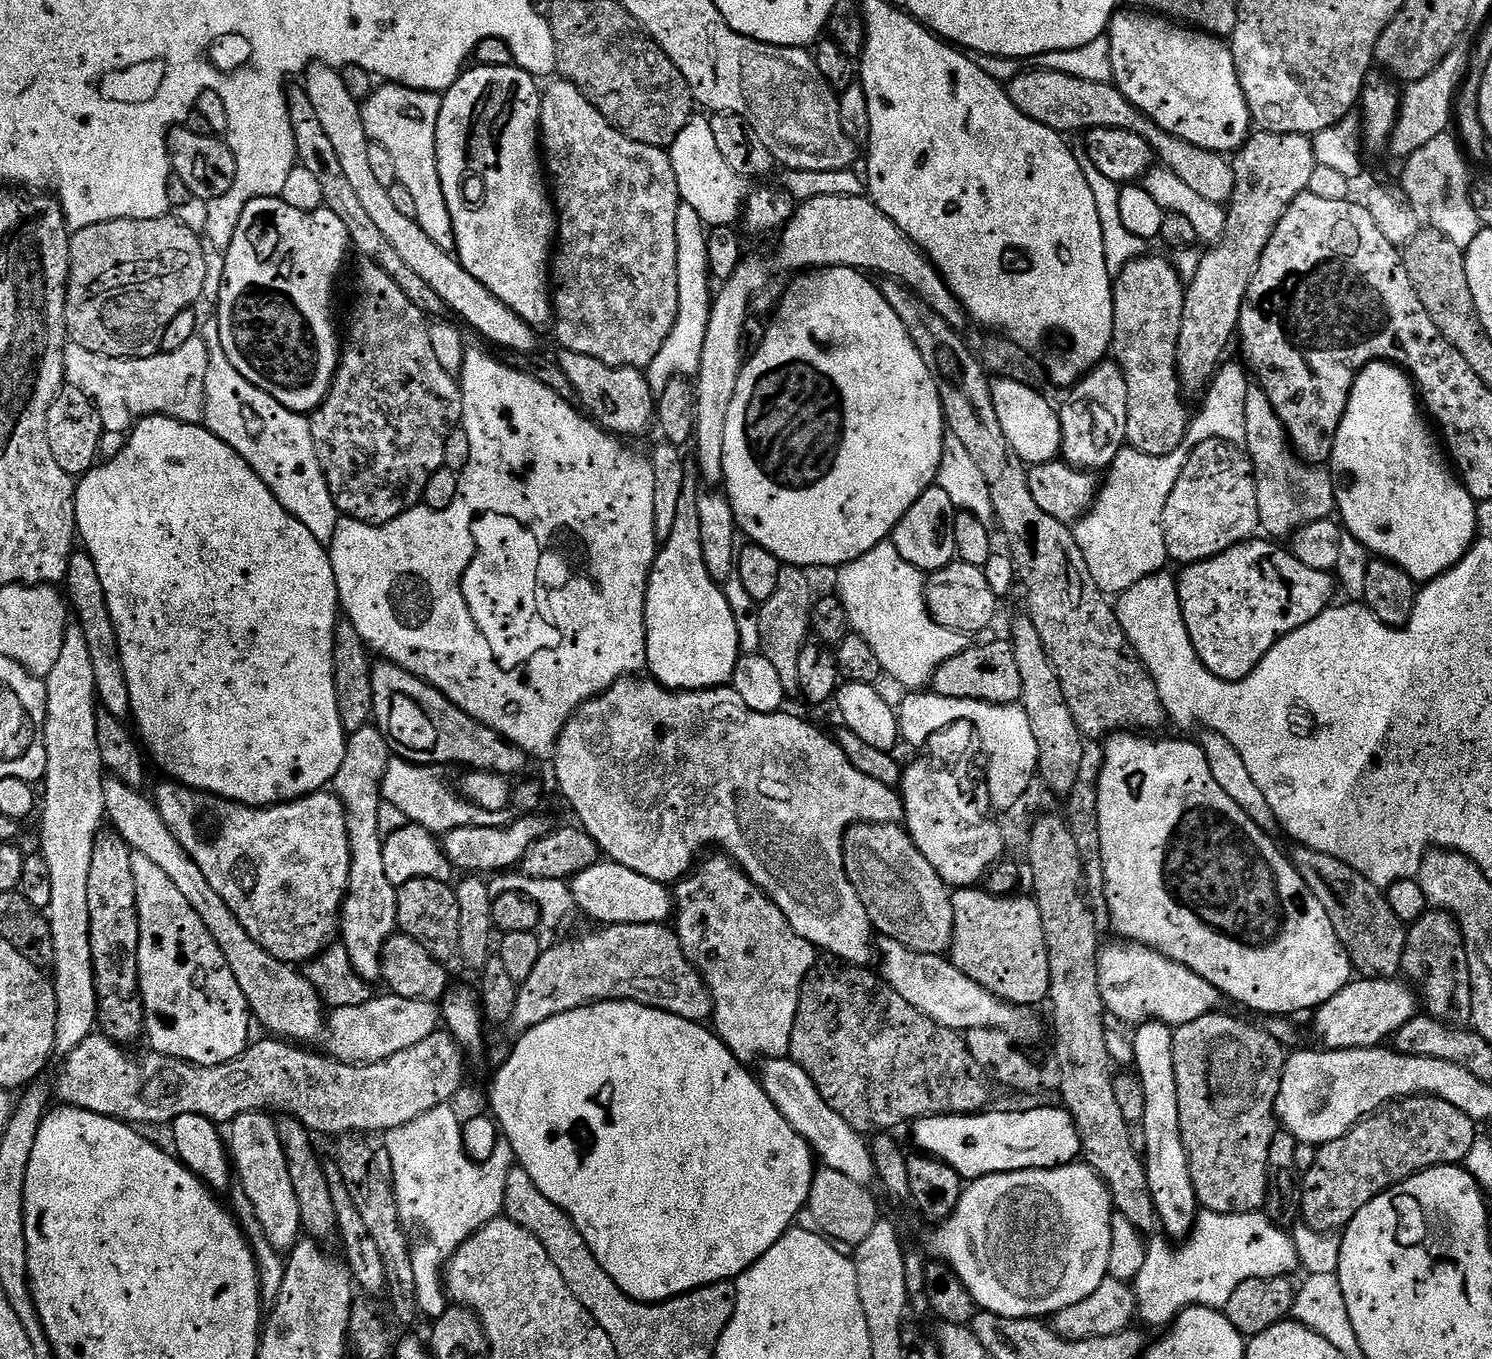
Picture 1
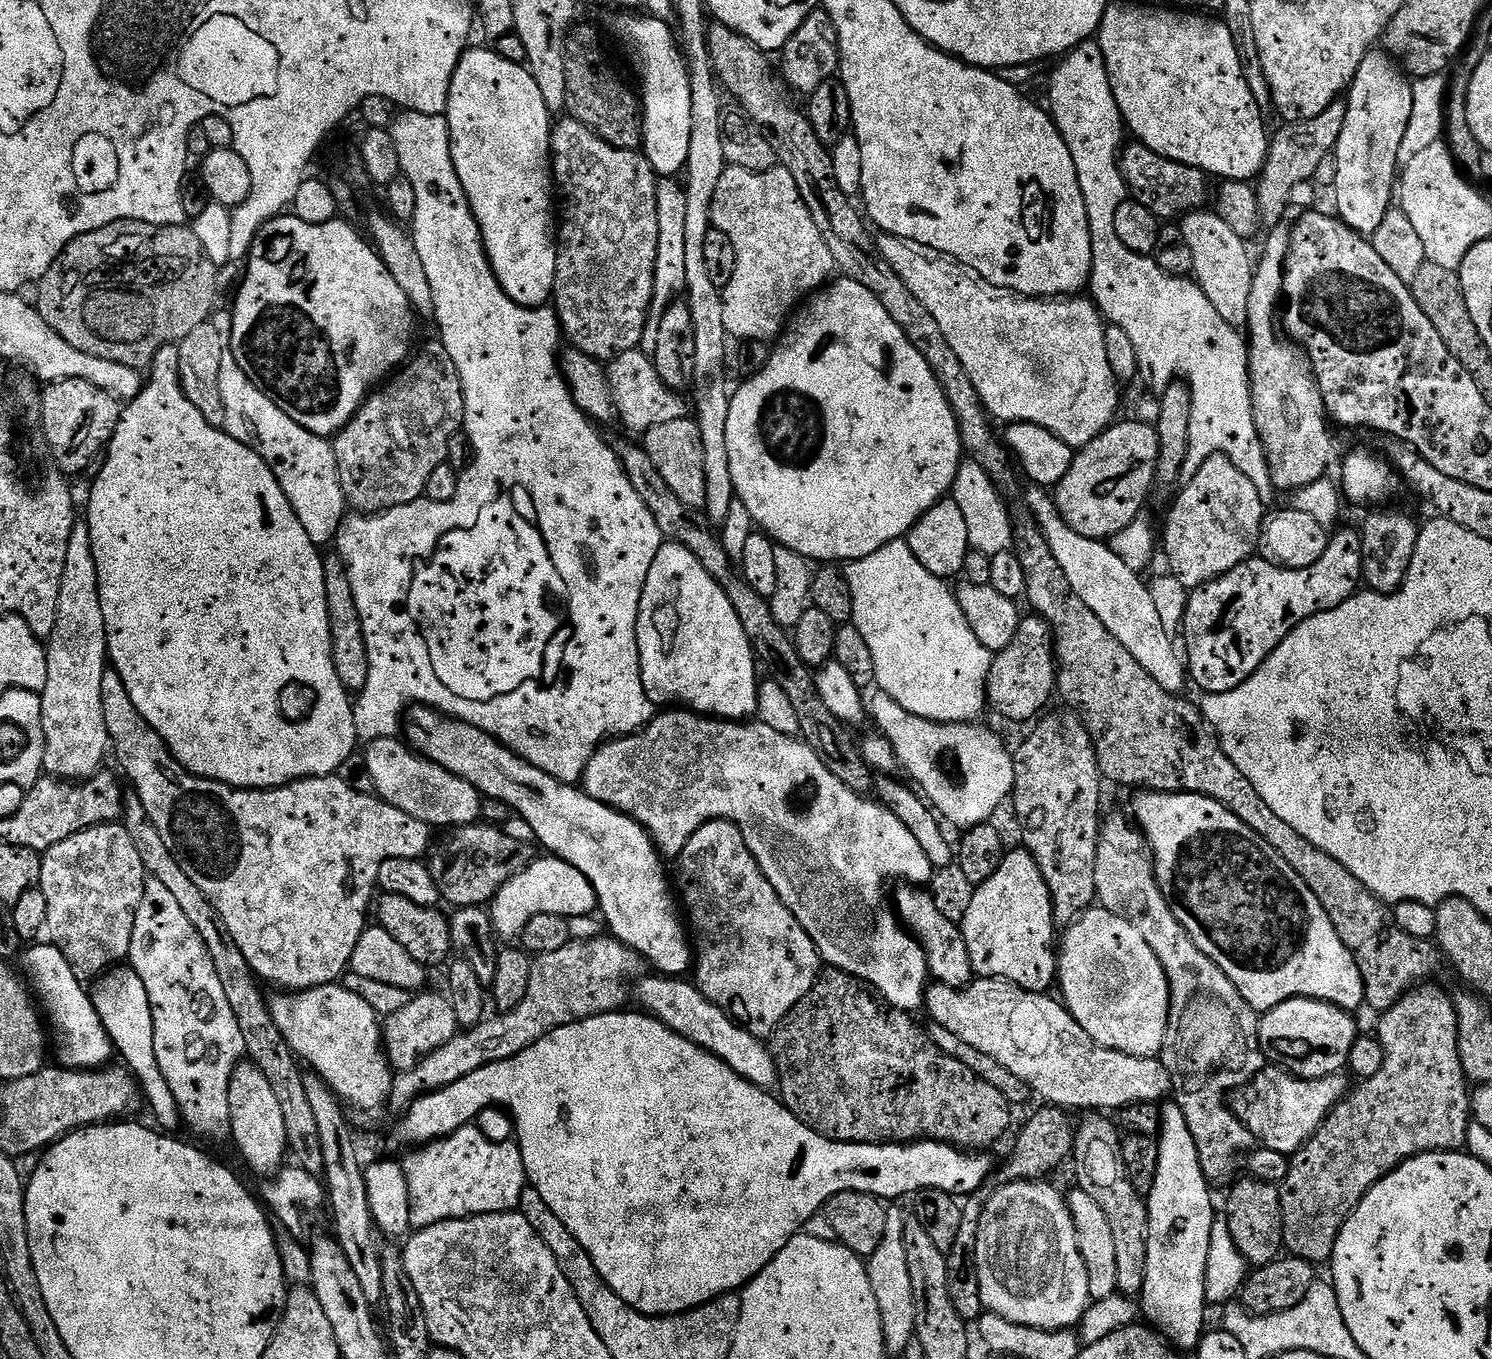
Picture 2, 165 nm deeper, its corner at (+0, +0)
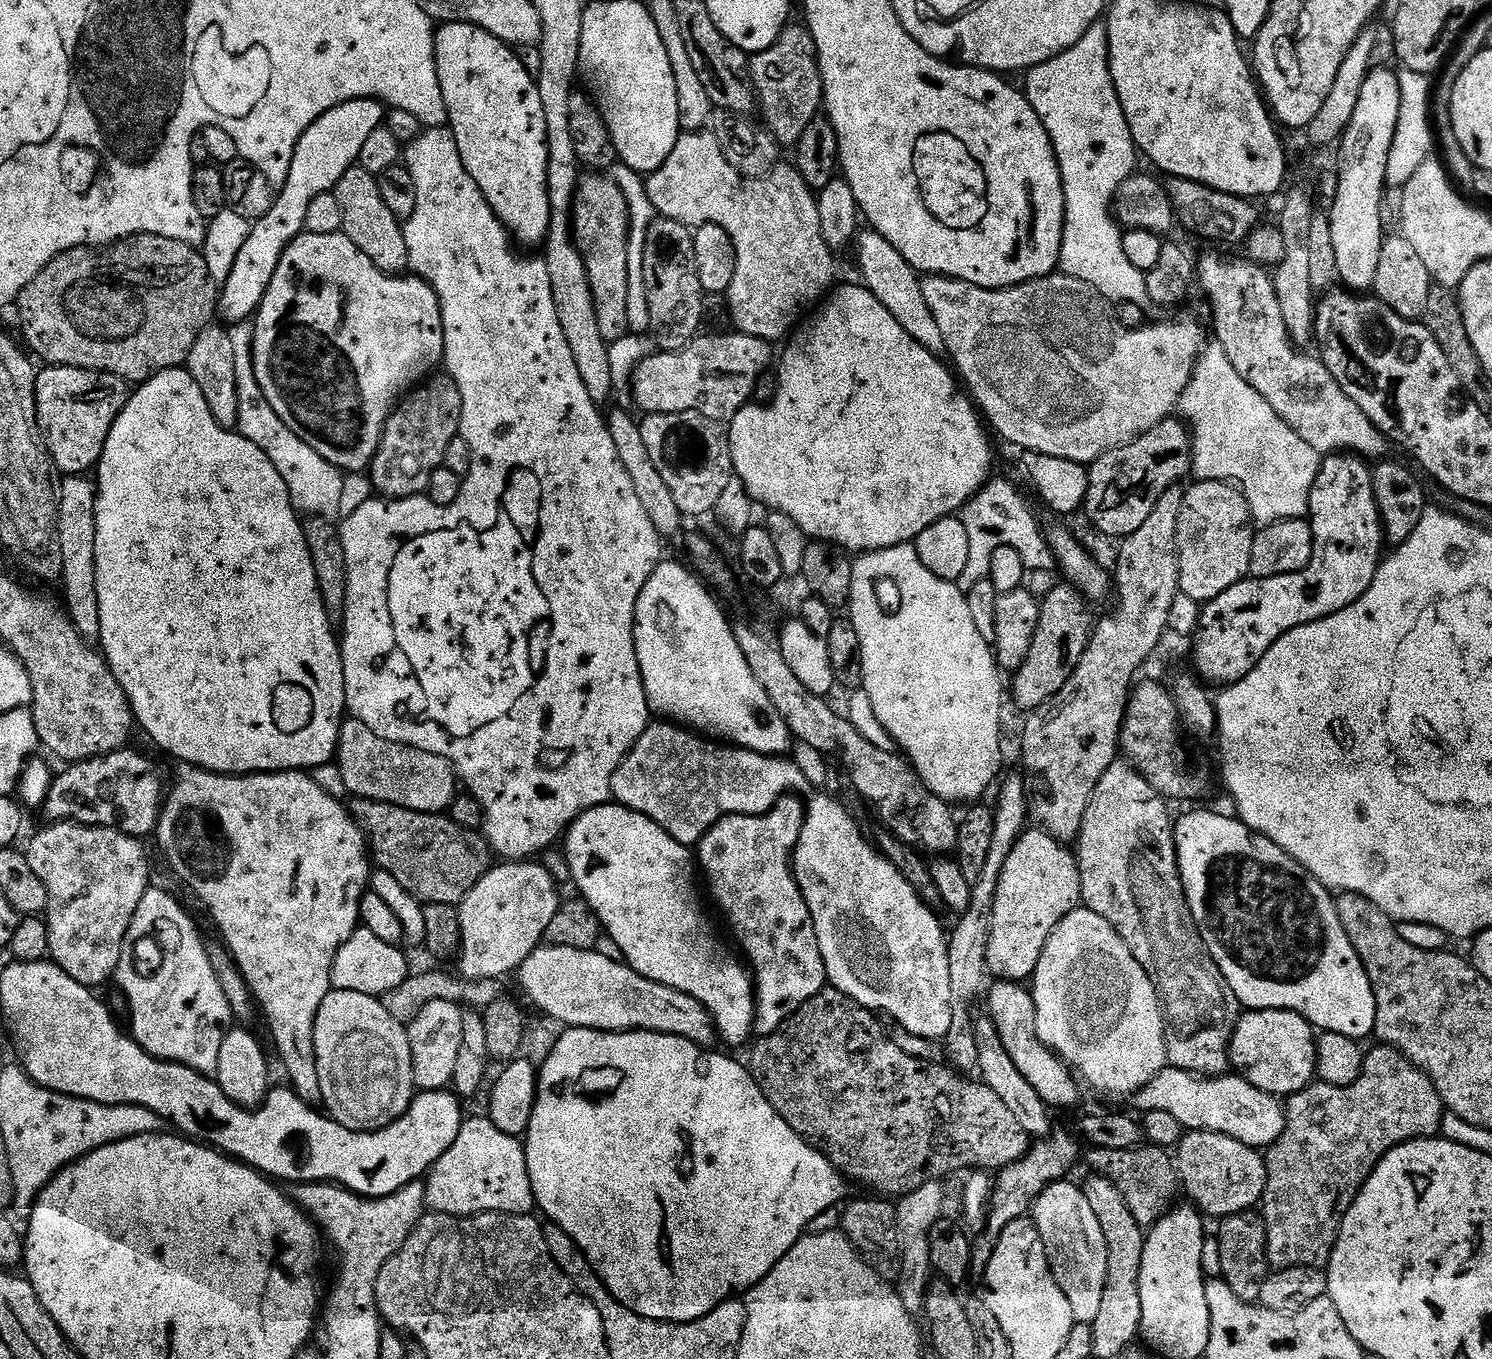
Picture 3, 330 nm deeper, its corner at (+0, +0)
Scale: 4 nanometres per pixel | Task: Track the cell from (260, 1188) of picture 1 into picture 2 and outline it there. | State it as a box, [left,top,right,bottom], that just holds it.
[230,1062,290,1178]

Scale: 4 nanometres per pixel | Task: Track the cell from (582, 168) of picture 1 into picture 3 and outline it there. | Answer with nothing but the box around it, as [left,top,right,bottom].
[572,174,634,342]

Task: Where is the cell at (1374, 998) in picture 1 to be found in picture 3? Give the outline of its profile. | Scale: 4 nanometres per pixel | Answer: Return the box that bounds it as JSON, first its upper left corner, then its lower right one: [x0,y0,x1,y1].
[1228,1010,1318,1098]

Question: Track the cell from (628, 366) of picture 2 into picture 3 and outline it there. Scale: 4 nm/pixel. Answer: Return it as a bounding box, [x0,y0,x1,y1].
[630,330,774,422]

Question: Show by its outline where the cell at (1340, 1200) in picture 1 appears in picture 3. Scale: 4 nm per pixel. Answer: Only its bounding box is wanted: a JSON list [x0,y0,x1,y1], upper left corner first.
[1262,1046,1446,1269]

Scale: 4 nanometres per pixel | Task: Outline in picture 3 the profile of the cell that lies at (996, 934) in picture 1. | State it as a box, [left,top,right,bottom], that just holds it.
[986,826,1081,982]

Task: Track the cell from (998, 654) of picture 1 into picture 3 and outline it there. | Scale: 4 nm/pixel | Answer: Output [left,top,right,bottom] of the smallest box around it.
[1010,582,1094,714]

